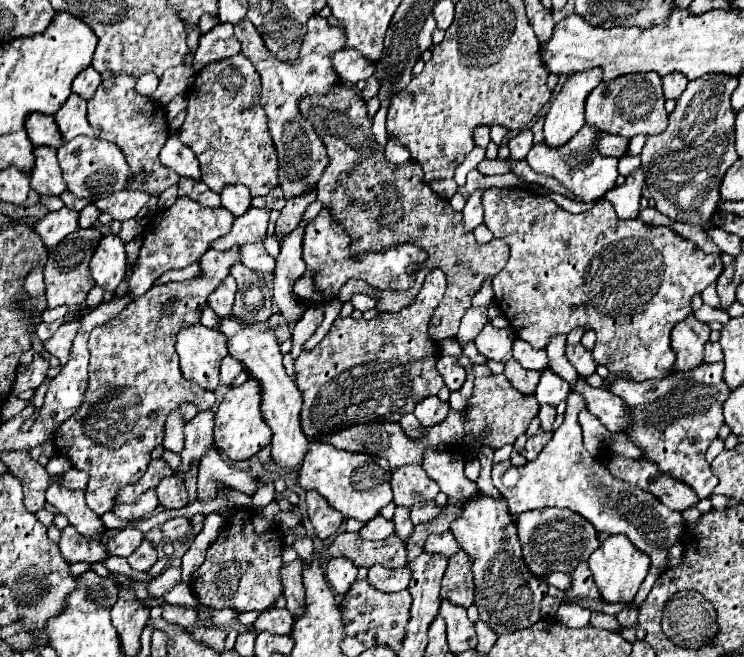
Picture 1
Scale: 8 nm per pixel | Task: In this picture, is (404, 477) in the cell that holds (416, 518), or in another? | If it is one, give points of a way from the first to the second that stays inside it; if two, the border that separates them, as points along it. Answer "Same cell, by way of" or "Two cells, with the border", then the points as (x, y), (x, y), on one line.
Two cells, with the border (410, 508), (415, 506), (415, 504), (422, 504), (427, 503), (428, 501), (434, 501)

